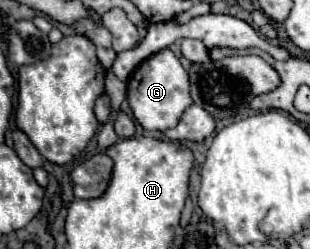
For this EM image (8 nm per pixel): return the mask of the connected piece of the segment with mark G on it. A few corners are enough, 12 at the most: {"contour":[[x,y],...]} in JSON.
{"contour":[[169,50],[127,82],[135,120],[175,128],[193,104],[189,76]]}

